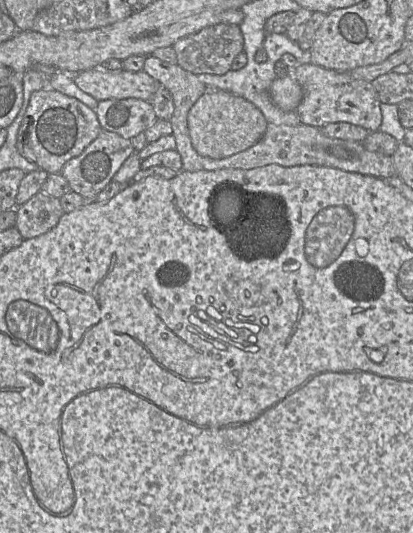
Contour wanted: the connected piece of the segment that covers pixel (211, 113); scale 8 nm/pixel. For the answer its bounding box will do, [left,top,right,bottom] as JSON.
[188,89,267,159]

